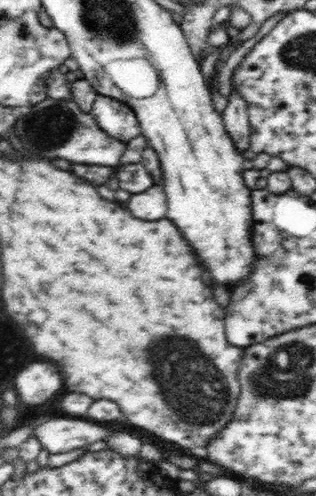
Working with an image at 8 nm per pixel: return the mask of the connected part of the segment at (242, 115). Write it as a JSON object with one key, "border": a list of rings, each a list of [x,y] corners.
{"border":[[[232,88],[228,104],[221,113],[225,129],[240,153],[250,149],[251,128],[247,113],[248,105],[239,92]]]}

